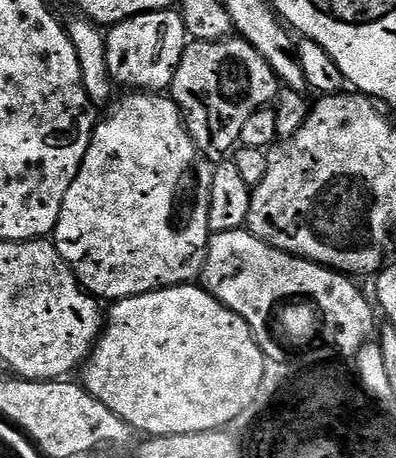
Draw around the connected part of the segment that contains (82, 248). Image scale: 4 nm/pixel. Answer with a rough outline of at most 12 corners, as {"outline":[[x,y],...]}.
{"outline":[[180,106],[97,120],[54,234],[108,303],[204,268],[213,162]]}

